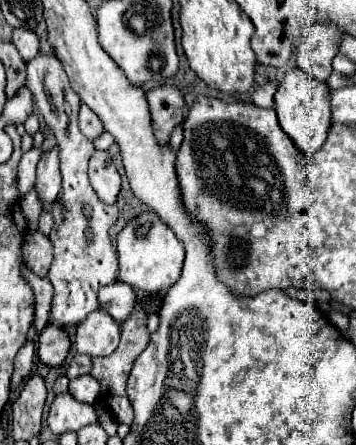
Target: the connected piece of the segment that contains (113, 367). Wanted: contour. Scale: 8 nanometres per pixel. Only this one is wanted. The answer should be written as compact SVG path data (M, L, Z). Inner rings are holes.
M142 309L134 311L126 321L120 323L120 329L122 329L122 341L120 341L120 347L110 355L110 357L96 357L92 359L94 367L92 367L92 377L100 383L100 399L106 403L106 407L116 415L118 423L124 423L124 425L130 425L134 421L134 409L130 405L130 399L126 395L126 381L128 381L128 373L134 365L134 361L138 359L138 355L142 353L142 349L148 345L150 341L150 333L146 329L146 313Z

